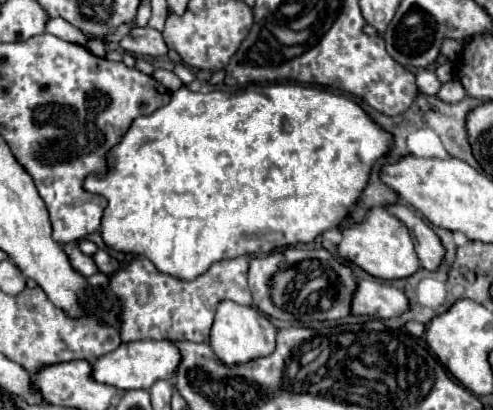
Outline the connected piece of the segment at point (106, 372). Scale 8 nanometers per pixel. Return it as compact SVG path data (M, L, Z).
M137 340L137 342L121 344L117 350L97 358L91 364L91 376L95 382L115 386L119 390L137 390L137 388L149 390L155 380L171 378L179 366L179 362L181 362L181 354L173 342L169 342L169 340L161 340L161 342L155 342L155 340L143 342L141 340L139 342Z

